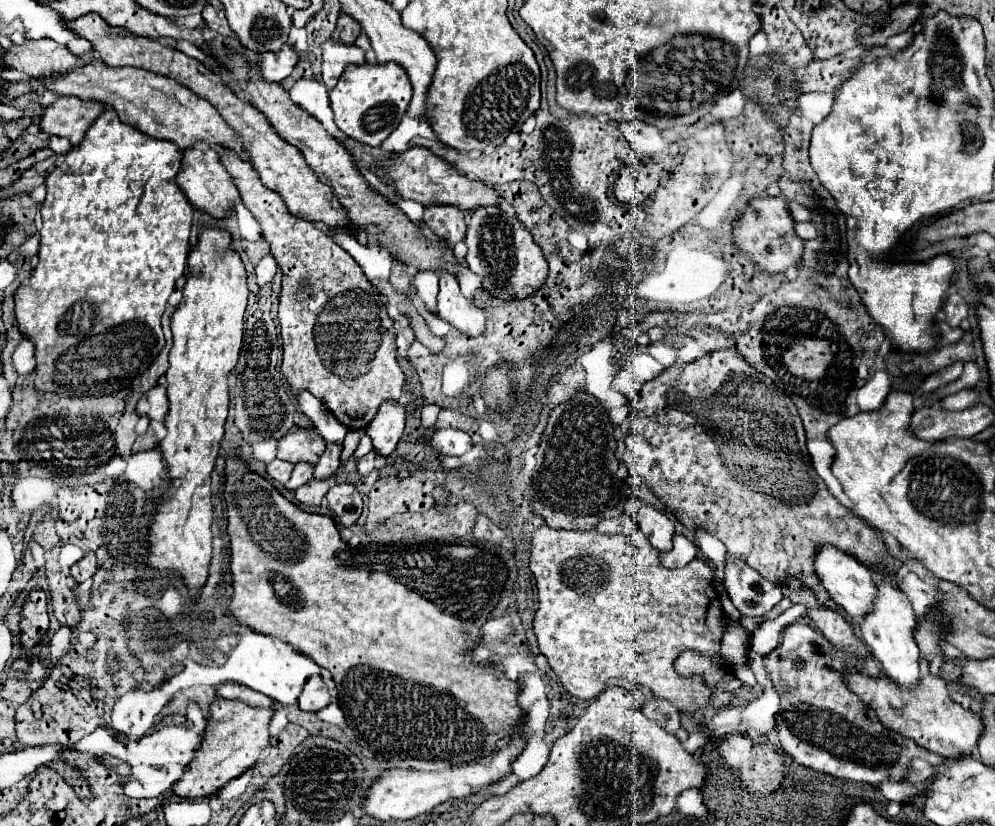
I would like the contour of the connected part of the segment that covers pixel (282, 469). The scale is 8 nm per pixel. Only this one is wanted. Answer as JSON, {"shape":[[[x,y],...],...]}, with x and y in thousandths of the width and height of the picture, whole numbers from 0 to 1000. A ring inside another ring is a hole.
{"shape":[[[276,554],[272,562],[268,562],[268,571],[270,571],[270,576],[272,576],[274,581],[282,584],[282,586],[286,586],[286,584],[290,581],[292,569],[294,569],[294,562],[290,562],[290,559],[282,559],[280,554]]]}

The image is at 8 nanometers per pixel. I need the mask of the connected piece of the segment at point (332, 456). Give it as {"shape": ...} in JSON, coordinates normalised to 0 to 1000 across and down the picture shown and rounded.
{"shape":[[[329,538],[323,557],[317,564],[317,574],[315,576],[319,581],[333,579],[339,571],[339,567],[341,567],[341,552],[343,552],[343,540],[341,538]]]}

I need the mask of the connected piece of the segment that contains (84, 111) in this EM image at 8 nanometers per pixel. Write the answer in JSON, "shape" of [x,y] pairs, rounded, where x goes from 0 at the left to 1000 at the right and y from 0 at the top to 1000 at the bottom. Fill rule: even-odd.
{"shape":[[[63,116],[43,131],[39,155],[51,165],[63,165],[71,172],[71,177],[77,177],[104,133],[106,128],[99,123],[83,123],[75,116]]]}

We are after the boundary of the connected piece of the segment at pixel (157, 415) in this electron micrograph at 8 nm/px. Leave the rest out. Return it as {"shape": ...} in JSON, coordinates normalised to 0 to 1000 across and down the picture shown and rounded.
{"shape":[[[154,467],[150,475],[142,479],[138,487],[138,501],[140,504],[150,504],[152,508],[164,508],[170,496],[170,484],[166,477],[164,467]]]}

